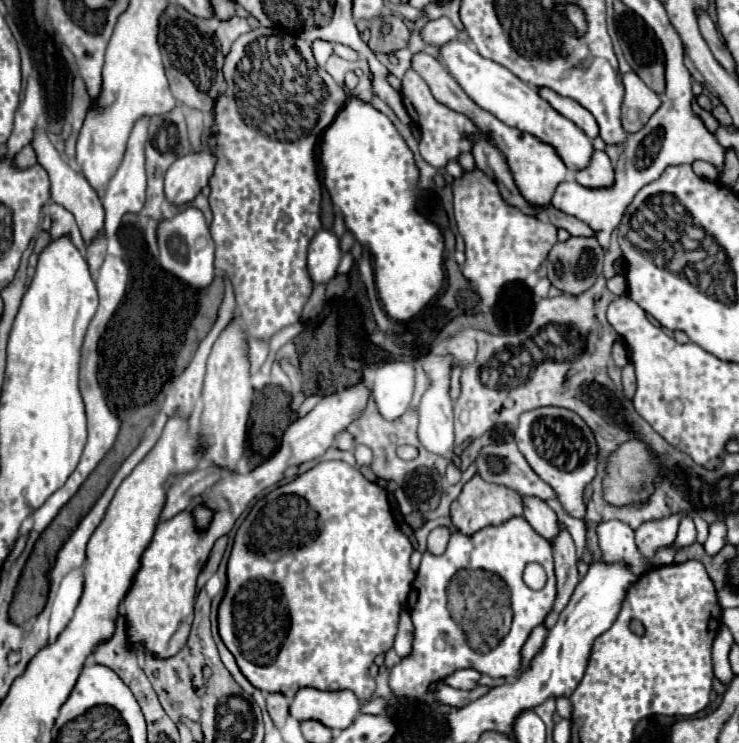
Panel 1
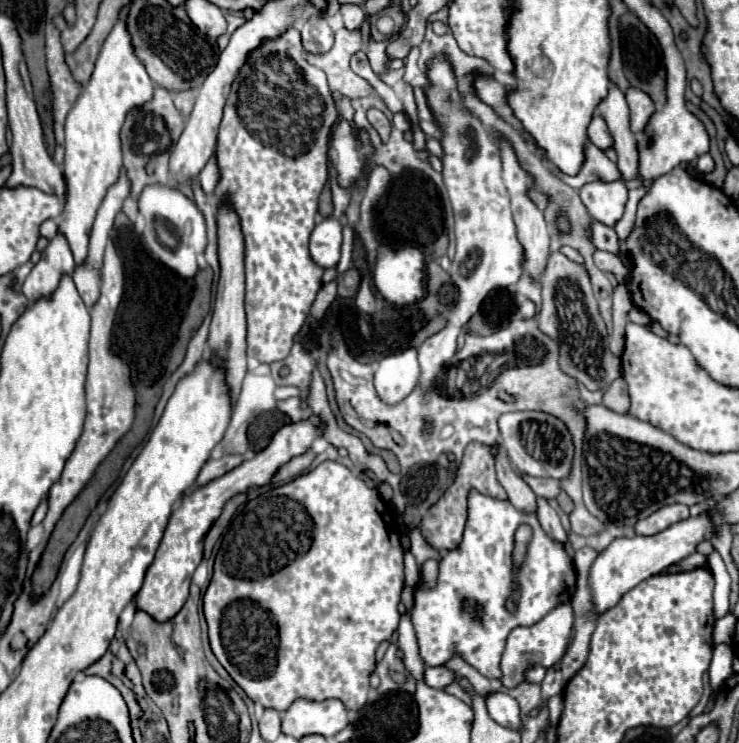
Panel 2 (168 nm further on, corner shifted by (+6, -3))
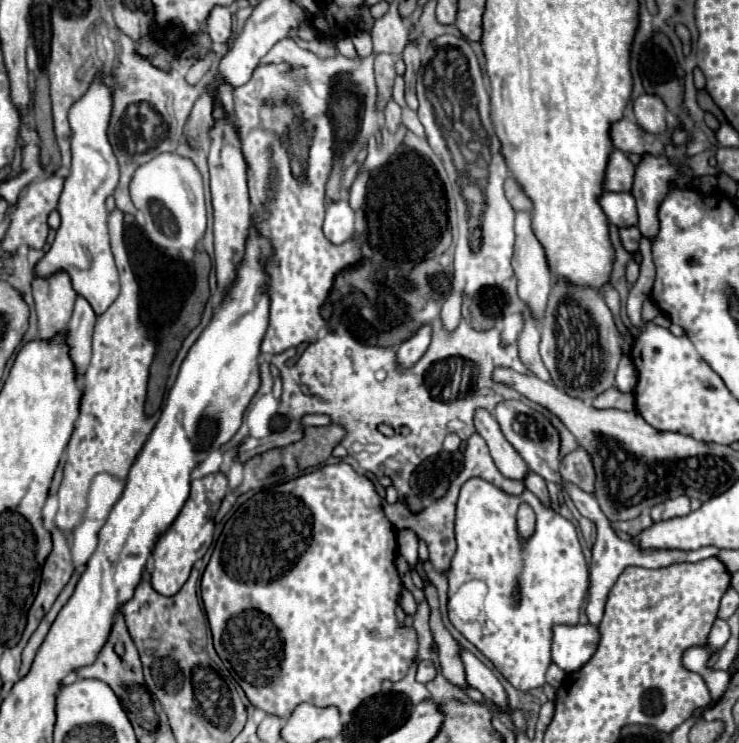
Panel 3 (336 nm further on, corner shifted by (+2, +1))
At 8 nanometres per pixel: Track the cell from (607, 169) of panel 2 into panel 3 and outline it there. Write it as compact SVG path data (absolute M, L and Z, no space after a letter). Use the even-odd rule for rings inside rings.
M615 149L611 153L609 165L607 165L607 173L605 173L605 189L607 191L631 191L631 183L635 177L635 165L629 161L629 157Z

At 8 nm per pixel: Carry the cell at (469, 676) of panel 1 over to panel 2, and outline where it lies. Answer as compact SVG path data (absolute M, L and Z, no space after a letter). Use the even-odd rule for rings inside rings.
M427 667L425 669L425 683L429 687L435 687L435 689L445 689L447 685L451 685L455 681L455 673L447 667Z

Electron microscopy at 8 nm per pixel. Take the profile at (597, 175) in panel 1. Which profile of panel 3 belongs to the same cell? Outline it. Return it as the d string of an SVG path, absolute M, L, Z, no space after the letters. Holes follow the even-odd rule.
M605 191L601 195L601 207L609 221L617 227L633 227L637 225L637 211L635 211L635 199L631 193L611 193Z

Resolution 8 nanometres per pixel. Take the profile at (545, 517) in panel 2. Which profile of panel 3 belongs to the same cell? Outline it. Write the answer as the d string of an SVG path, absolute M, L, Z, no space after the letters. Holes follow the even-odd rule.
M529 471L529 473L525 475L523 483L525 483L525 487L527 487L529 491L533 491L545 505L549 505L549 493L547 493L547 487L545 487L545 479L543 479L541 475L535 475L533 471Z

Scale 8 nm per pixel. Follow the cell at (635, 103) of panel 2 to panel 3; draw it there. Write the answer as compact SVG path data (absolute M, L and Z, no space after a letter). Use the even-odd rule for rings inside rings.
M657 95L637 97L633 103L633 111L639 127L643 127L647 133L661 135L667 131L667 121L665 121L667 107Z

